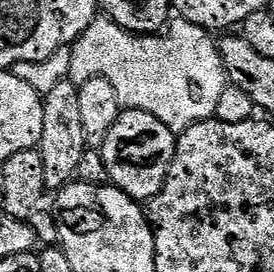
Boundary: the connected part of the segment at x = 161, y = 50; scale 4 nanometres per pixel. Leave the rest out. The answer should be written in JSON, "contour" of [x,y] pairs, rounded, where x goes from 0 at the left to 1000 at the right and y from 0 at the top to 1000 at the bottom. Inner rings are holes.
{"contour":[[[354,59],[255,173],[255,265],[270,276],[307,268],[299,276],[314,283],[372,272],[420,320],[431,375],[449,397],[562,415],[617,474],[661,482],[723,445],[770,441],[796,412],[803,349],[818,349],[832,324],[825,250],[810,239],[810,184],[799,154],[766,140],[777,136],[770,110],[734,107],[726,92],[704,92],[675,70],[642,77],[617,96],[602,129],[522,129],[478,125],[401,66]]]}

